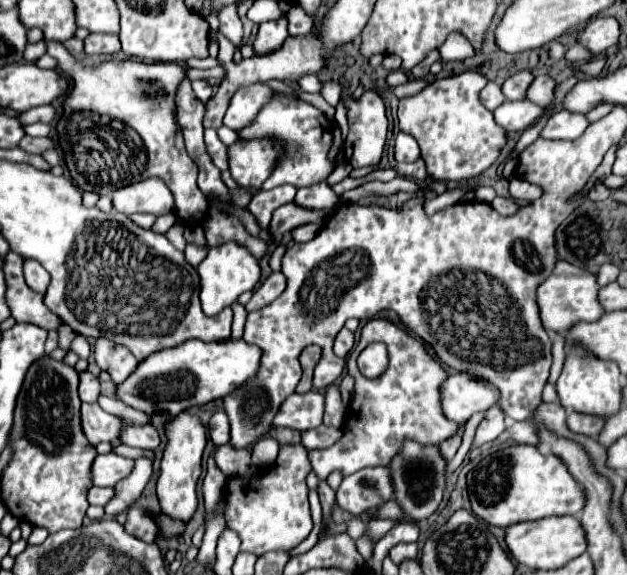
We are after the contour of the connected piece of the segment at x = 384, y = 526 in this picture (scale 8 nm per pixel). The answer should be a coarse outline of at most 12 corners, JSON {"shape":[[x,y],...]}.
{"shape":[[375,520],[367,524],[367,534],[377,542],[393,526],[393,520]]}

